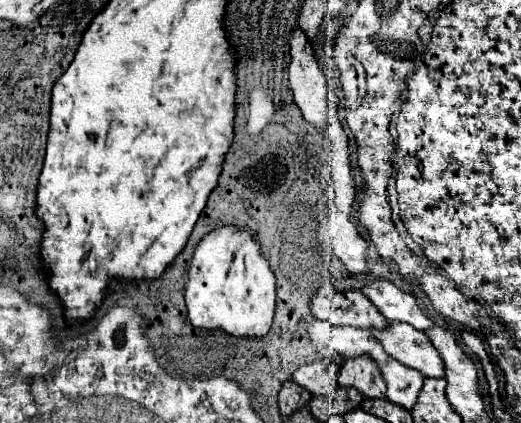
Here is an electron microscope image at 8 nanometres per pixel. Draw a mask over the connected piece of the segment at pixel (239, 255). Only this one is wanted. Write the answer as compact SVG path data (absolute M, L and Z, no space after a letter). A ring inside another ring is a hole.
M220 227L208 233L196 247L192 265L188 271L186 283L186 307L188 307L188 323L196 329L220 329L232 337L248 337L258 339L268 335L272 317L274 317L274 299L276 299L276 279L270 271L268 261L260 253L260 245L248 231L240 231L236 227Z

